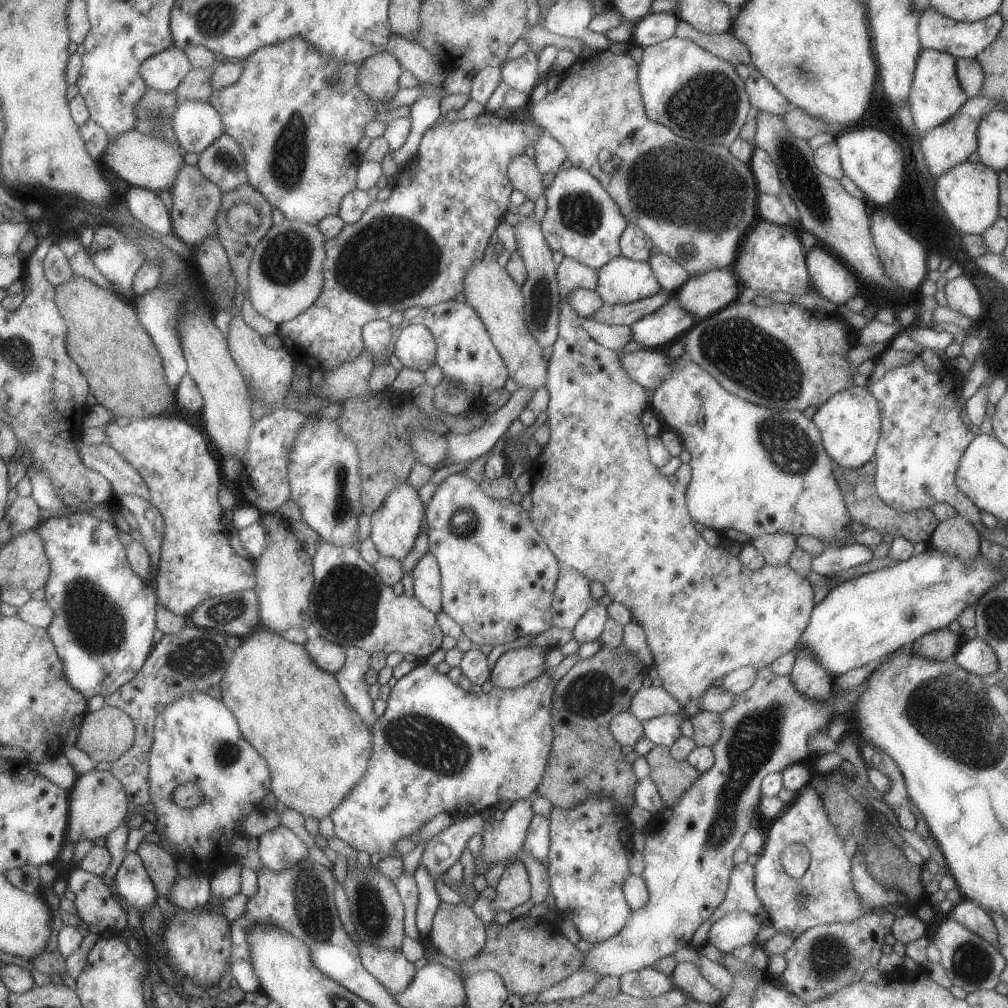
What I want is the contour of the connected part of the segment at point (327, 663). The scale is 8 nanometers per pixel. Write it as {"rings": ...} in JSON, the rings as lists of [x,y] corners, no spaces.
{"rings":[[[310,633],[307,642],[303,642],[303,648],[311,660],[329,674],[334,675],[344,664],[345,649],[313,633]]]}

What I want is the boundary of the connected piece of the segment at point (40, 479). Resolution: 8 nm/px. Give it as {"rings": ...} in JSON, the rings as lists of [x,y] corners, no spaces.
{"rings":[[[28,466],[26,474],[30,480],[32,491],[30,497],[37,503],[37,506],[45,512],[49,512],[51,517],[59,518],[64,516],[65,504],[59,500],[59,497],[55,494],[53,486],[51,486],[51,480],[47,480],[45,472],[39,472],[35,470],[33,466]]]}

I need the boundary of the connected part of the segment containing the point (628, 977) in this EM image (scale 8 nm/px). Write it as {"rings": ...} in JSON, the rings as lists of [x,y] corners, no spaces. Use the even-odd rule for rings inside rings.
{"rings":[[[645,967],[638,971],[627,972],[619,977],[620,992],[635,998],[661,996],[674,988],[671,976]]]}

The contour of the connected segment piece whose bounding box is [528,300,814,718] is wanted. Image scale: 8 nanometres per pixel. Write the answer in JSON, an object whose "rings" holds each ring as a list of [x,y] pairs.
{"rings":[[[560,300],[559,316],[557,323],[557,338],[552,344],[552,352],[547,365],[548,405],[545,410],[546,420],[549,428],[549,438],[542,446],[541,452],[535,456],[529,466],[530,475],[530,496],[532,508],[528,512],[529,520],[533,528],[537,530],[539,536],[543,538],[549,552],[555,556],[559,563],[568,564],[577,572],[581,572],[588,581],[595,580],[604,587],[604,592],[609,596],[611,602],[615,601],[627,608],[631,618],[636,620],[641,626],[651,660],[655,664],[654,669],[658,672],[661,686],[671,695],[681,706],[681,710],[686,718],[695,716],[701,712],[699,708],[699,696],[707,688],[713,687],[715,679],[723,678],[728,672],[751,666],[755,669],[767,667],[775,658],[789,651],[798,648],[799,636],[803,628],[807,626],[811,609],[813,608],[813,590],[806,578],[797,576],[794,570],[785,566],[771,566],[765,563],[759,570],[749,570],[745,568],[736,556],[725,554],[723,546],[708,545],[701,537],[701,534],[693,527],[695,522],[686,507],[686,500],[683,492],[679,492],[674,485],[667,480],[667,475],[660,472],[651,460],[648,459],[646,447],[646,434],[641,424],[641,414],[650,406],[650,400],[646,396],[646,389],[633,382],[621,368],[619,364],[619,353],[613,352],[600,344],[597,344],[587,332],[579,326],[577,322],[578,314],[573,312],[568,300]]]}

